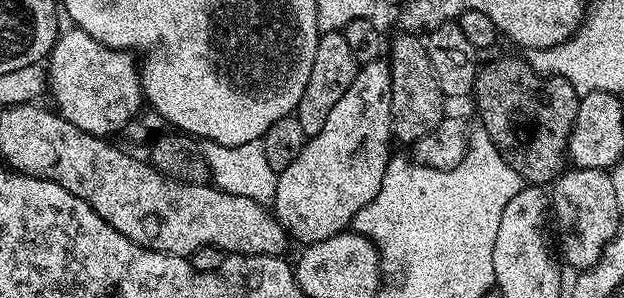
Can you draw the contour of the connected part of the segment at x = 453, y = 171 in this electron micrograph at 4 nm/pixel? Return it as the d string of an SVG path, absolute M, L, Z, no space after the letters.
M484 128L470 133L467 138L465 159L448 170L436 170L421 166L408 157L390 157L383 172L383 184L371 204L359 208L353 217L352 229L368 238L377 247L381 262L389 262L393 270L397 266L409 266L413 274L429 274L429 262L437 258L437 270L441 270L441 246L492 246L495 248L495 232L499 232L499 216L507 208L507 200L515 196L523 185L523 179L503 160L499 148Z

